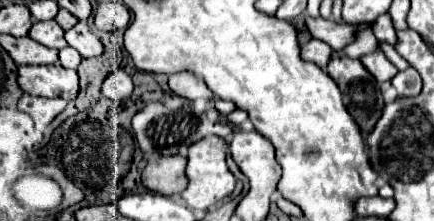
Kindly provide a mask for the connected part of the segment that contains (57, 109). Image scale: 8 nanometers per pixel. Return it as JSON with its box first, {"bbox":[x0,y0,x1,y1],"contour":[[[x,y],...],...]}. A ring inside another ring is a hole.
{"bbox":[19,95,67,129],"contour":[[[23,95],[19,99],[19,109],[29,113],[35,121],[37,127],[45,129],[63,109],[65,109],[67,101],[61,99],[61,97],[55,97],[55,99],[47,99],[47,97],[35,97],[35,95]]]}

